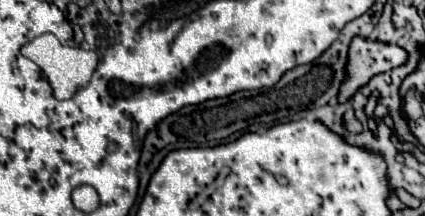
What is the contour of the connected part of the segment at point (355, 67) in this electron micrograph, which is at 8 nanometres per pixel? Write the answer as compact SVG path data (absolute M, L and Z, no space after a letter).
M365 38L351 40L347 54L347 80L339 88L339 102L347 102L361 90L373 76L393 70L407 60L407 52L395 44L367 42Z

